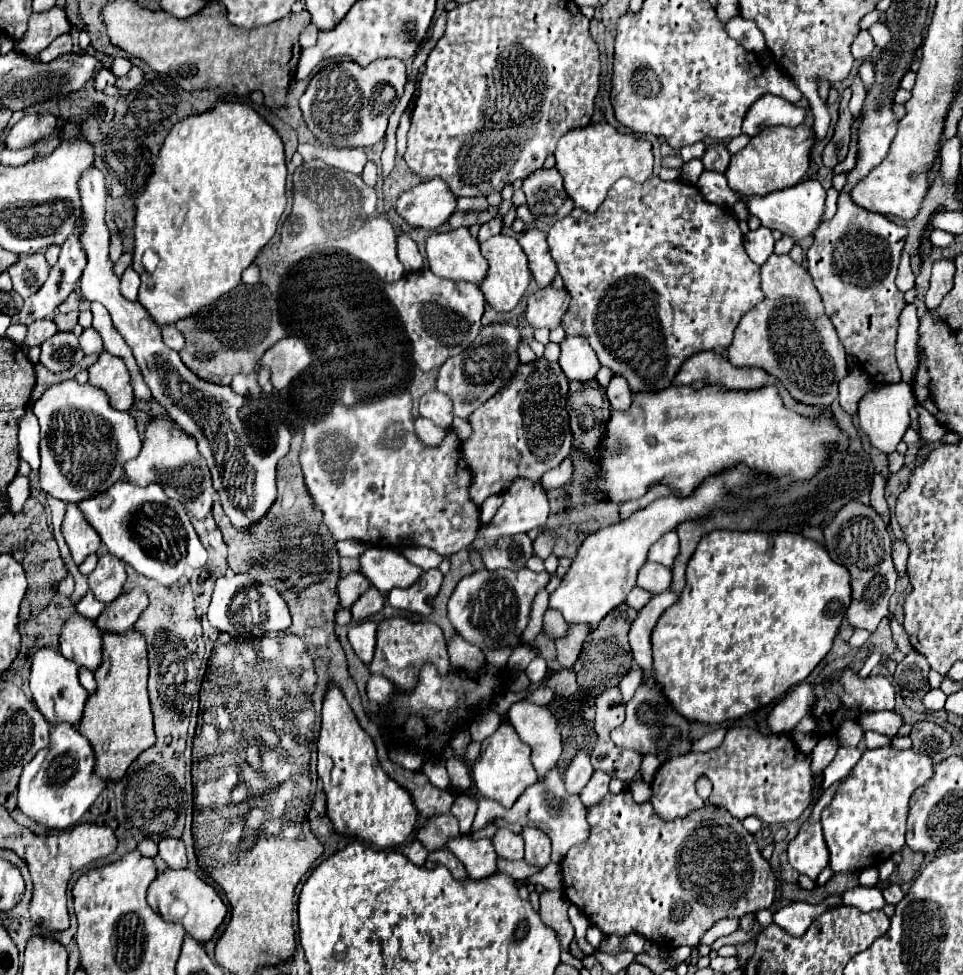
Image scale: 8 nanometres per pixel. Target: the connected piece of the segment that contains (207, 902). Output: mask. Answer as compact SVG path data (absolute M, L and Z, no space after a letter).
M167 868L163 874L159 874L155 878L155 882L149 886L147 902L153 908L153 912L157 912L163 920L181 922L185 932L189 936L201 940L201 944L207 944L213 938L213 934L217 932L217 928L223 924L223 920L227 916L227 906L223 904L223 900L215 892L215 888L209 886L207 882L203 882L195 872L191 872L187 868L185 870Z

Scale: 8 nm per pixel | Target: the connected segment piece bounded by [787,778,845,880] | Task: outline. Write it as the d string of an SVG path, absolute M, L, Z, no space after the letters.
M845 778L822 792L817 804L811 810L811 816L801 824L799 834L789 842L789 848L787 848L789 864L799 874L809 876L811 880L817 880L823 868L829 866L829 850L821 832L821 810L831 802L843 782Z

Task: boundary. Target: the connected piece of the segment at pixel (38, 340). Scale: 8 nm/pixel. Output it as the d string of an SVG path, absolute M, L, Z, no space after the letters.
M37 320L33 326L29 326L29 332L25 336L25 344L27 346L41 346L55 332L57 332L57 326L53 320Z

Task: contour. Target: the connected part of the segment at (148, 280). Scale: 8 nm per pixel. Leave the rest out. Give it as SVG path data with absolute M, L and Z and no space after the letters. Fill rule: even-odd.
M219 102L211 112L189 116L173 126L155 160L147 186L135 198L133 270L141 276L139 302L157 326L175 326L177 320L193 316L193 312L213 304L213 300L241 282L241 272L277 230L277 222L285 210L285 178L283 142L249 106ZM145 250L155 250L159 256L155 272L147 272L141 264Z

